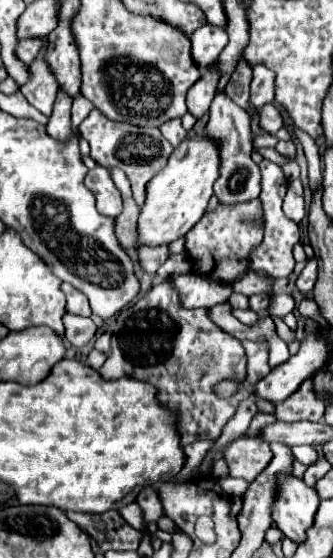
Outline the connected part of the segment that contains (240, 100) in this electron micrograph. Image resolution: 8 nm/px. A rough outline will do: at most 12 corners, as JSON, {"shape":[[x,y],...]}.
{"shape":[[244,55],[226,85],[234,103],[252,117],[252,133],[264,135],[258,111],[250,105],[252,67]]}

